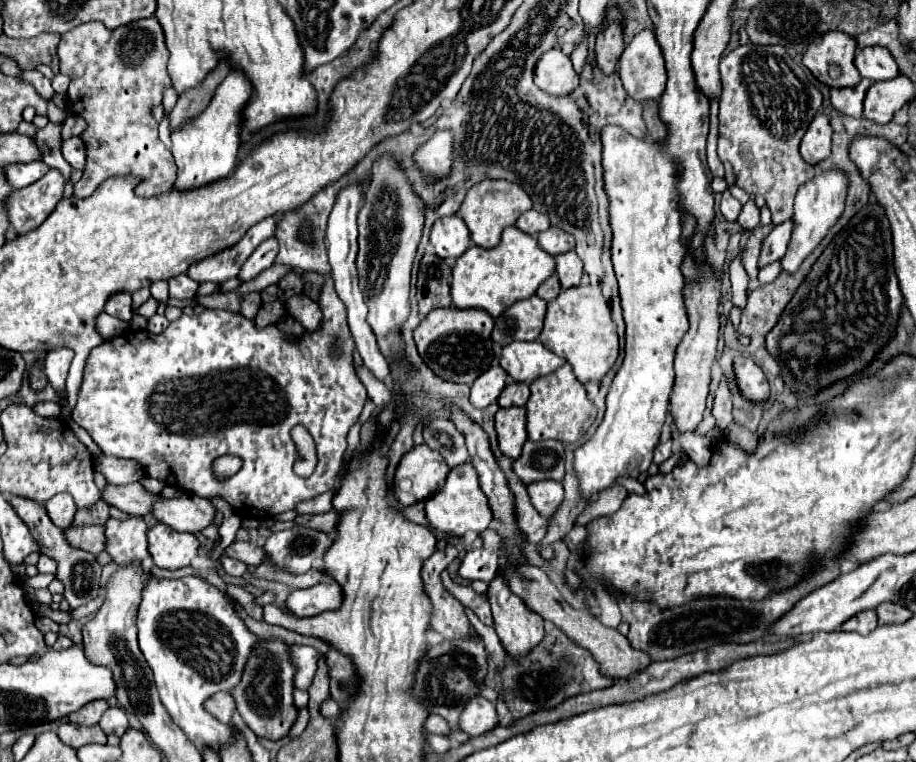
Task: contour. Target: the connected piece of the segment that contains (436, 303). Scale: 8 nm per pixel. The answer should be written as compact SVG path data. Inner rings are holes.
M431 249L425 251L419 263L419 277L417 277L419 317L425 317L431 309L453 305L449 295L449 281L451 281L451 267L447 265L447 261L437 257Z

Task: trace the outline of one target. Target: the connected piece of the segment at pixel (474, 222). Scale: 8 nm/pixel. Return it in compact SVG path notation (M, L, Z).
M487 179L487 181L481 181L477 185L473 185L469 191L467 191L467 197L459 209L459 217L465 221L465 225L469 227L469 233L471 233L471 241L479 247L485 247L485 249L491 249L499 243L501 239L501 231L509 225L515 225L517 217L521 213L525 213L527 209L531 209L531 199L527 197L527 193L523 189L519 189L519 185L515 183L509 183L509 181L503 181L503 179Z

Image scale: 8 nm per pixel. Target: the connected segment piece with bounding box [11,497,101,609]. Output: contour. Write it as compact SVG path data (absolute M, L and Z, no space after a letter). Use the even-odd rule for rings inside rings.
M13 497L11 505L13 505L15 513L27 523L29 531L33 533L35 541L39 543L39 553L57 561L57 573L55 573L55 577L65 585L63 597L67 599L67 603L71 605L71 609L77 609L77 607L87 605L89 601L93 601L99 595L99 579L101 579L101 565L97 563L95 555L71 547L67 543L65 535L63 535L63 529L59 529L59 527L55 527L51 523L45 507L41 507L39 503L27 501L27 499L21 499L21 497Z

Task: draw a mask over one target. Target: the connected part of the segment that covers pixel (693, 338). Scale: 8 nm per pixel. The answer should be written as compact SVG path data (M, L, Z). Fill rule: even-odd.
M691 257L683 261L683 273L687 277L685 287L685 305L689 313L689 331L683 337L683 341L677 347L675 353L675 385L669 397L669 417L679 433L695 431L697 425L703 419L705 401L709 395L709 383L711 383L711 365L715 361L715 349L719 339L719 299L721 299L721 287L717 281L715 271L709 265L695 267Z

